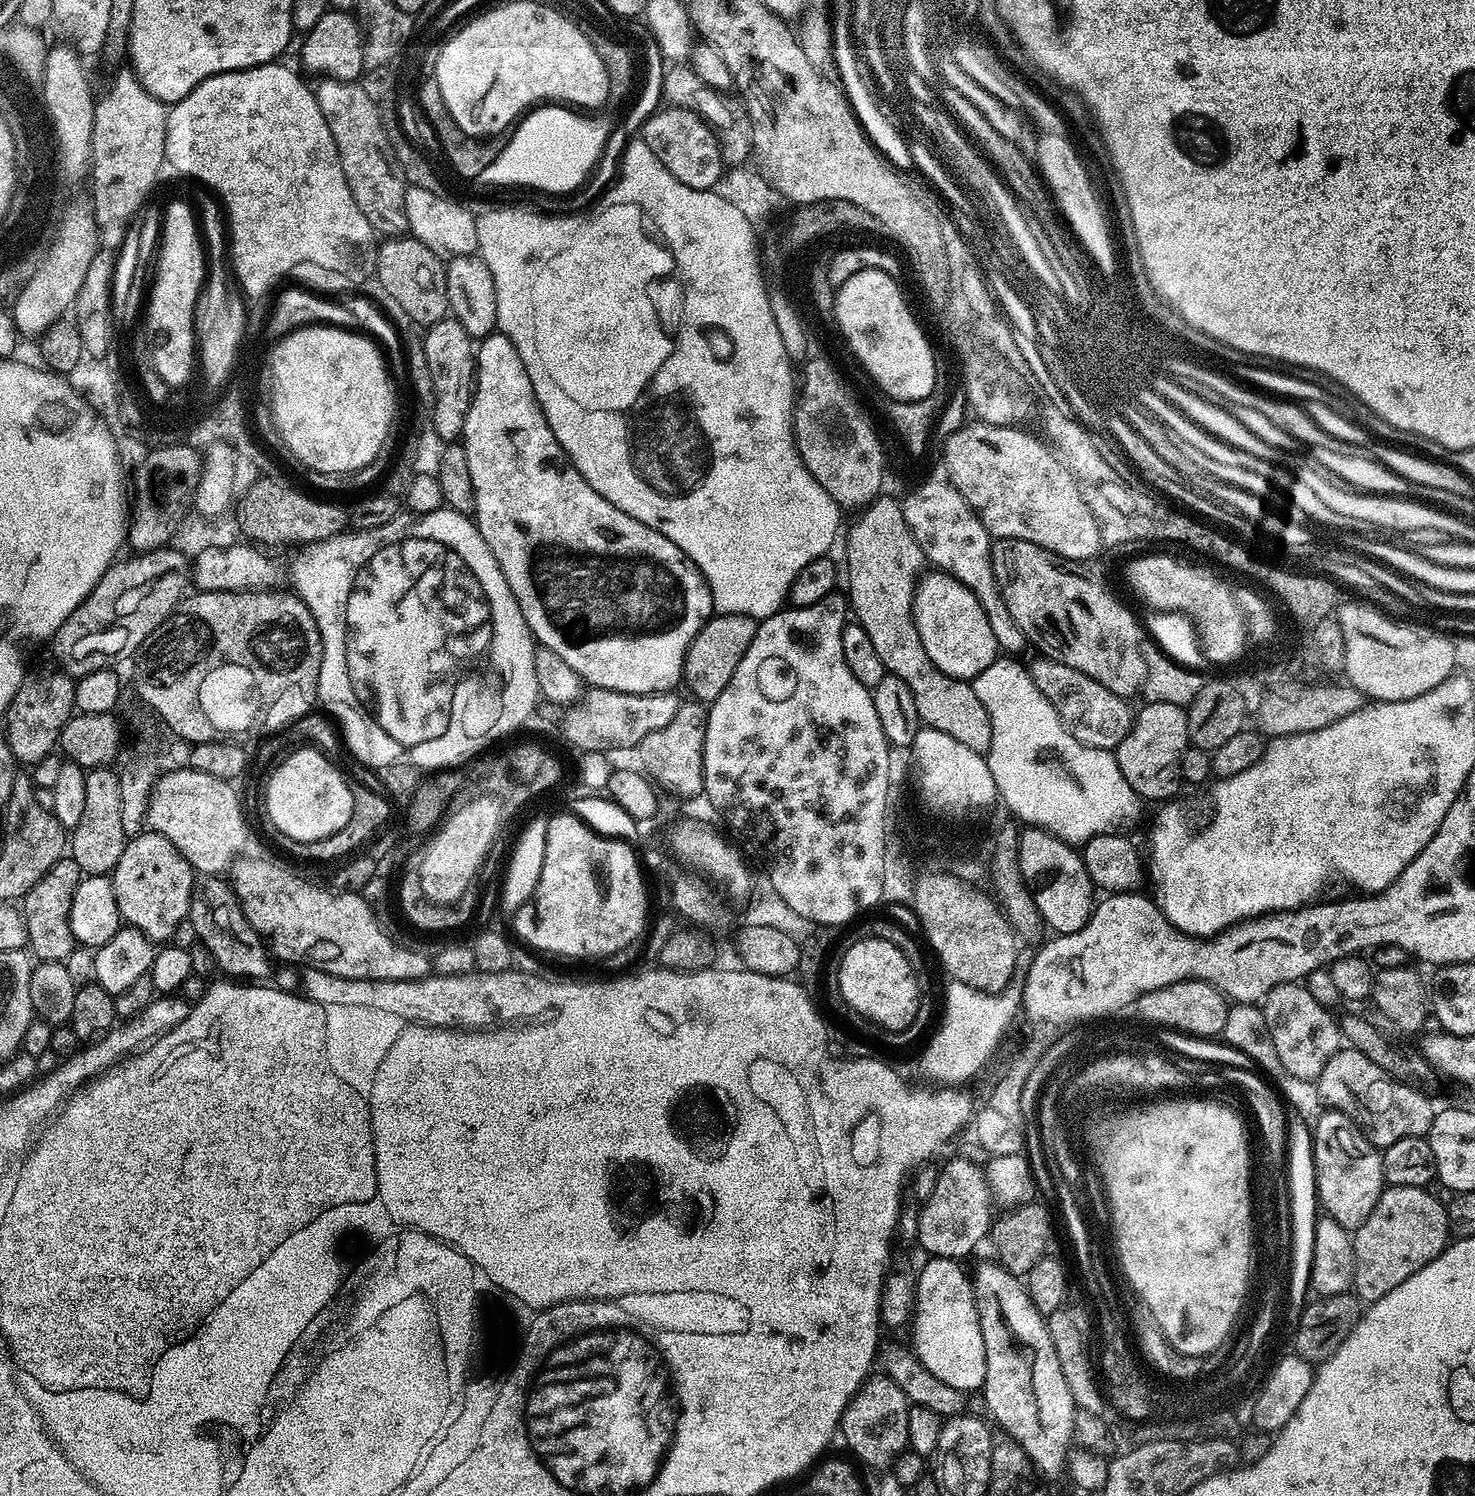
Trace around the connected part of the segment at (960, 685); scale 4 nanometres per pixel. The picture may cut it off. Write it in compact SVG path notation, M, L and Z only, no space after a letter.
M881 494L872 503L863 505L856 514L856 521L849 526L848 537L844 540L844 548L848 551L846 599L855 623L866 630L878 658L882 658L885 673L902 678L902 682L910 686L910 694L914 694L914 710L918 710L921 725L942 730L942 734L950 734L954 742L962 742L962 746L970 750L987 754L992 727L986 706L978 702L978 694L974 694L969 681L954 678L930 662L930 654L926 654L926 646L922 646L922 638L916 629L912 603L926 561L906 522L901 501Z

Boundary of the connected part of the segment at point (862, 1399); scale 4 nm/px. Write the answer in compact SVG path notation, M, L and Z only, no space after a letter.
M887 1374L869 1375L864 1385L852 1396L840 1418L839 1435L844 1435L848 1448L872 1468L891 1469L908 1448L908 1410L906 1394Z

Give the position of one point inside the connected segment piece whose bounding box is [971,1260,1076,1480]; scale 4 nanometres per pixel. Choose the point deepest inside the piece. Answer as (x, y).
(1024, 1390)

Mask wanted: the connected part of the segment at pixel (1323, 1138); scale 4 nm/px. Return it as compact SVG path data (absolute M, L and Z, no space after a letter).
M1324 1110L1317 1118L1312 1131L1313 1162L1316 1171L1317 1198L1319 1207L1338 1226L1355 1230L1370 1218L1370 1210L1384 1193L1382 1152L1368 1141L1358 1124L1344 1112Z

